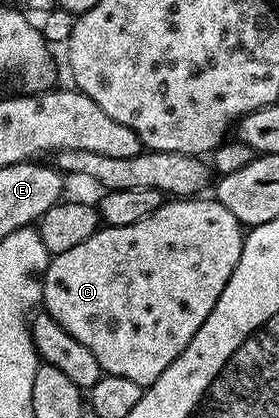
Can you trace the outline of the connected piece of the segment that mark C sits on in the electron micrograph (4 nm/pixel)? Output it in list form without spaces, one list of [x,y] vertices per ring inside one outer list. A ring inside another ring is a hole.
[[[203,198],[168,199],[160,208],[153,210],[153,214],[141,218],[141,222],[133,222],[133,226],[100,227],[99,231],[85,238],[85,242],[73,246],[73,250],[65,250],[65,254],[57,254],[48,259],[47,273],[43,275],[42,307],[65,331],[73,334],[73,338],[77,338],[81,346],[85,346],[92,352],[93,358],[97,358],[97,362],[103,367],[106,375],[130,378],[132,382],[144,386],[157,382],[157,378],[161,378],[161,374],[169,370],[169,366],[178,358],[181,350],[185,350],[185,346],[193,342],[193,334],[201,330],[205,318],[209,318],[213,306],[217,306],[217,298],[221,298],[221,290],[225,290],[225,282],[229,282],[237,266],[237,258],[241,258],[245,228],[237,218],[233,218],[233,214],[229,214],[229,210],[225,210],[225,206],[219,204],[218,200],[199,199]]]

